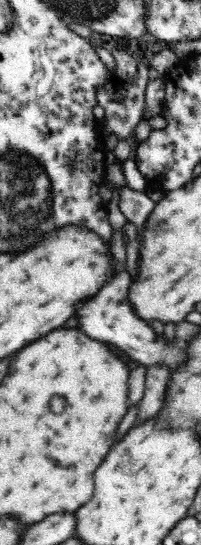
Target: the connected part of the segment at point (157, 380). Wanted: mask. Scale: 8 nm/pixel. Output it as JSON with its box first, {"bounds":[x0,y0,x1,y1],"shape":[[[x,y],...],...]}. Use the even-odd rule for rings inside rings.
{"bounds":[137,363,170,424],"shape":[[[158,363],[147,367],[144,397],[139,406],[137,424],[156,416],[163,406],[164,392],[170,374],[165,364]]]}

